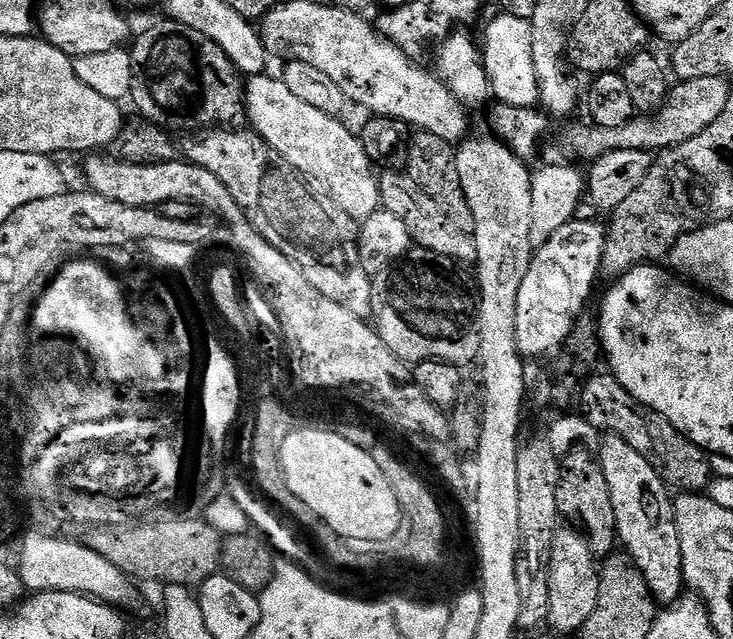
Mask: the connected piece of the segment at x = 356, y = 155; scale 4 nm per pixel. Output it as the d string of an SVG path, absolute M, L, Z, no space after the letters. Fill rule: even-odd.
M268 75L249 76L244 85L244 107L247 123L252 123L249 124L251 131L257 132L270 147L278 150L278 154L282 154L282 158L286 158L290 166L299 170L300 175L315 185L327 199L333 200L338 207L346 210L346 214L350 214L352 220L363 222L366 218L370 218L370 214L381 211L380 182L371 158L360 145L359 135L355 131L351 132L343 124L343 119L326 114L302 102L302 98L296 97L282 78L276 77L275 80Z

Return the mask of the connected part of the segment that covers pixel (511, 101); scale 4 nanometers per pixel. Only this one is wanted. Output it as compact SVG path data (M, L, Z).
M498 14L484 32L482 59L487 72L489 91L499 103L533 108L540 101L540 84L534 70L531 21Z

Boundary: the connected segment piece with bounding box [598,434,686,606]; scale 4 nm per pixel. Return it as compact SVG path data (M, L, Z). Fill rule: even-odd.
M611 434L605 435L600 444L598 459L606 474L606 486L610 486L610 498L614 502L614 522L618 544L636 564L653 600L660 606L671 606L685 595L682 570L682 542L678 542L678 522L674 514L674 496L667 484L626 442Z

